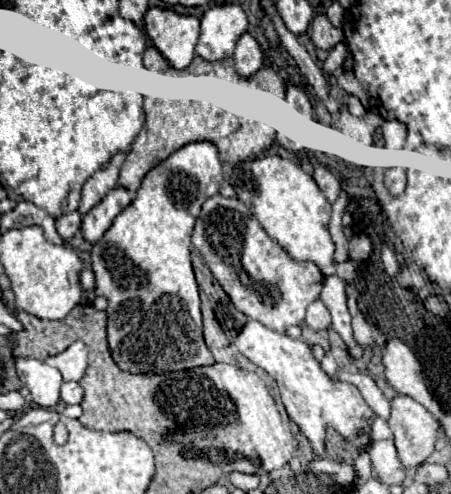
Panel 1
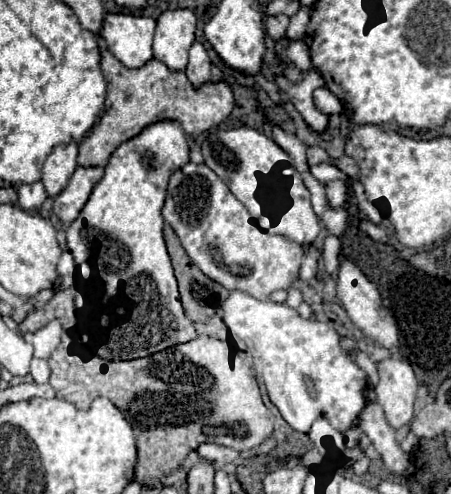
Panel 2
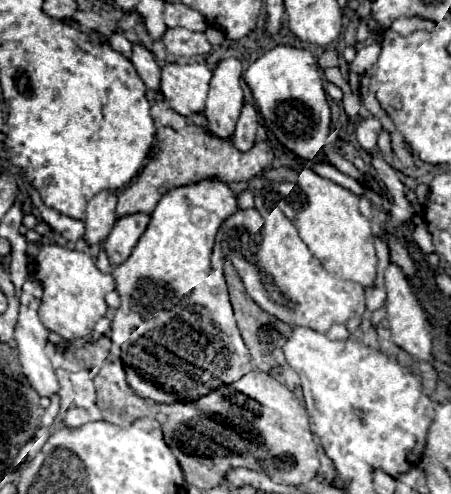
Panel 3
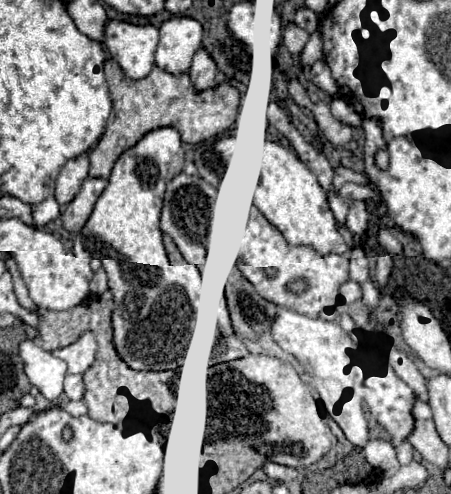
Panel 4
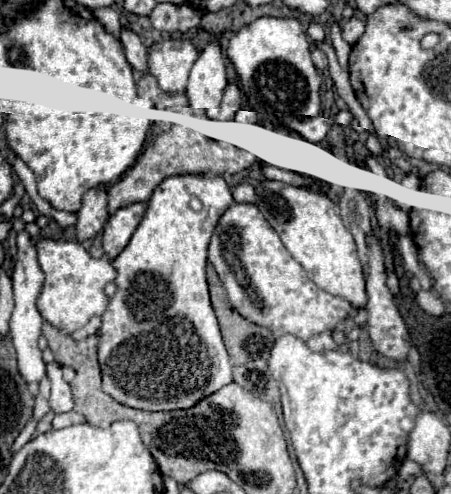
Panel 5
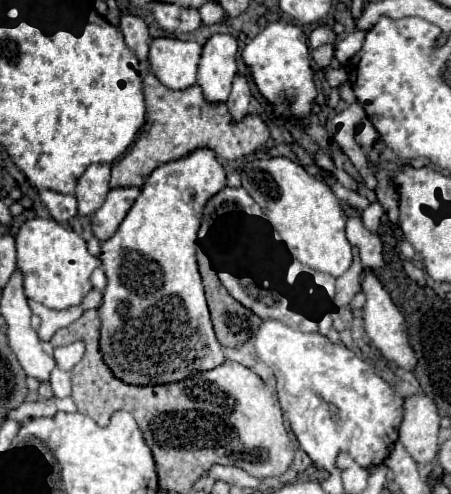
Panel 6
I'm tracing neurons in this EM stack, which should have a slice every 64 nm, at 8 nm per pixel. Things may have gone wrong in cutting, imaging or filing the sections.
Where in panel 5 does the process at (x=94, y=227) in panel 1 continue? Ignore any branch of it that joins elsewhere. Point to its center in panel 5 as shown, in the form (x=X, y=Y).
(x=119, y=228)

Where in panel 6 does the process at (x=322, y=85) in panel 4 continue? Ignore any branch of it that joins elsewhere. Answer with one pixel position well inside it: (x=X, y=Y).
(x=335, y=77)

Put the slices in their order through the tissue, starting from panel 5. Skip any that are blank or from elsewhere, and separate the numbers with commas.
5, 3, 6, 2, 4, 1

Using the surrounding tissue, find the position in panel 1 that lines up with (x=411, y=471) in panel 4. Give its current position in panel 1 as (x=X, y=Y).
(x=370, y=492)

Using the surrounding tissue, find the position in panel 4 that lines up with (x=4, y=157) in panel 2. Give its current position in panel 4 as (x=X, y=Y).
(x=15, y=173)

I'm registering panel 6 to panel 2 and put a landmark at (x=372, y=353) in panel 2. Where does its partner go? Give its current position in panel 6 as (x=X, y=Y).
(x=397, y=385)

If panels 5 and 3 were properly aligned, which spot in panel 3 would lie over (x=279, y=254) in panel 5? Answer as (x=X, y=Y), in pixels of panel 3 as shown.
(x=297, y=249)

